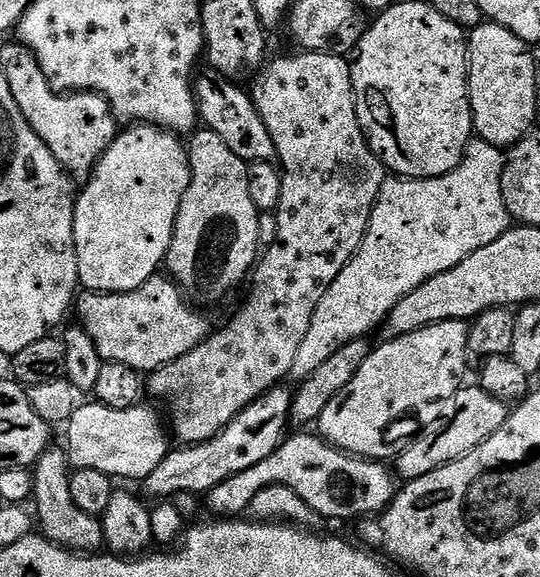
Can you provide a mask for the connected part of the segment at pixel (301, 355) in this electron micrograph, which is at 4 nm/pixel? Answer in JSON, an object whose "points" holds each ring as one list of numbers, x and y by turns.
{"points":[[474,140,461,164,444,176,409,180,390,176,383,181,360,248,344,264,340,276,332,280,332,288,324,292,324,300,316,304,312,325,296,351,291,379,312,376,344,344,366,338,373,330,375,333,392,308,408,292,420,288,424,280,456,268,460,260,492,244,492,240,511,229,512,219,502,191,502,173,507,161,507,155,499,147]]}

